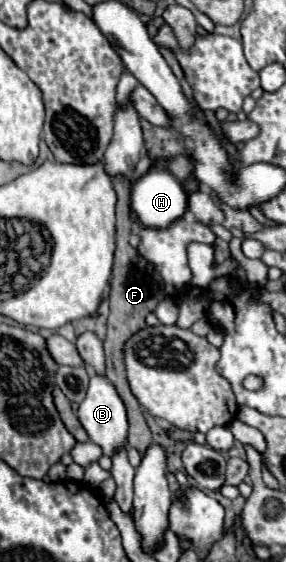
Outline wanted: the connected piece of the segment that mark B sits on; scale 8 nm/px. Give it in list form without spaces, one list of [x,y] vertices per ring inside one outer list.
[[[92,376],[90,378],[90,388],[86,398],[78,406],[78,420],[88,432],[90,440],[102,448],[104,456],[114,456],[118,454],[126,440],[128,440],[128,420],[126,420],[126,408],[116,392],[116,388],[104,378],[104,376]]]

